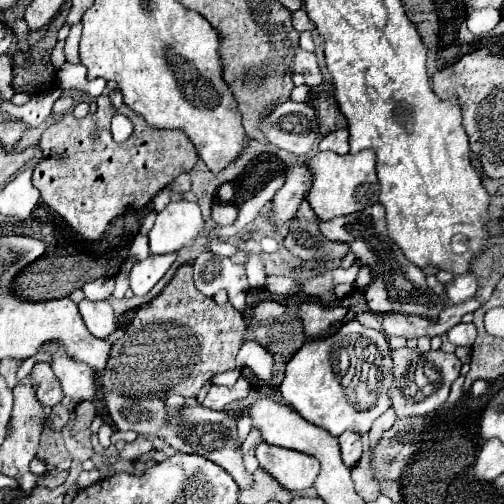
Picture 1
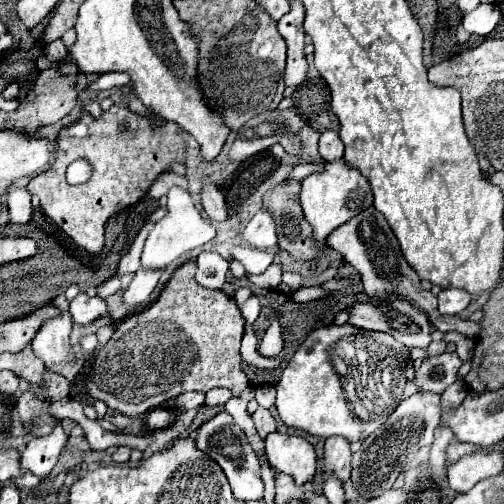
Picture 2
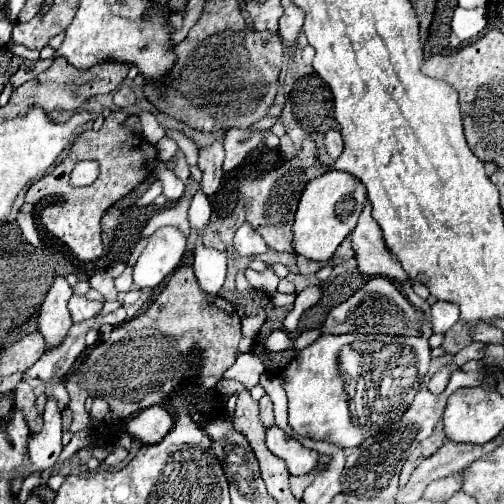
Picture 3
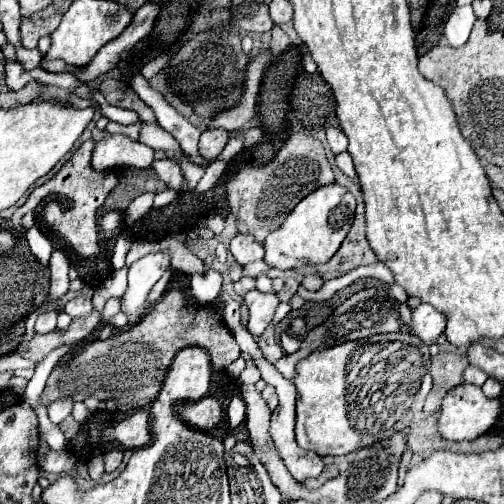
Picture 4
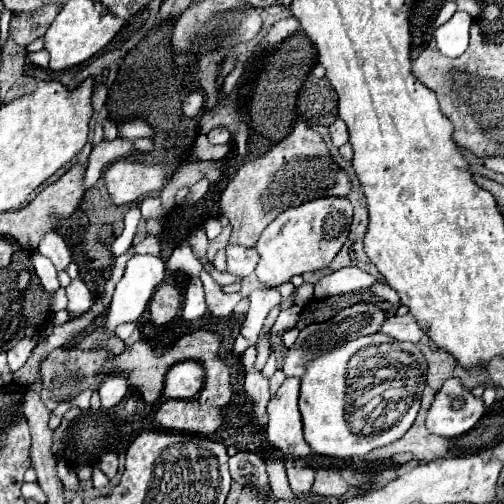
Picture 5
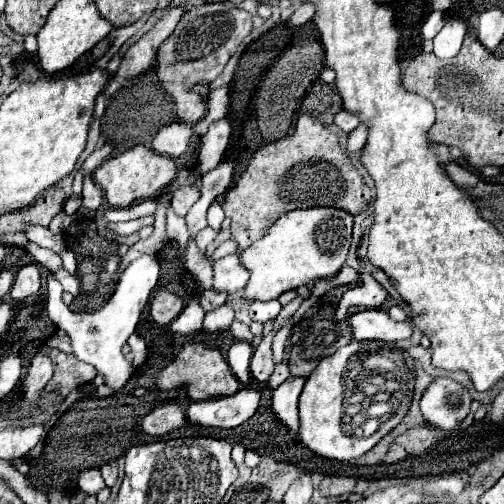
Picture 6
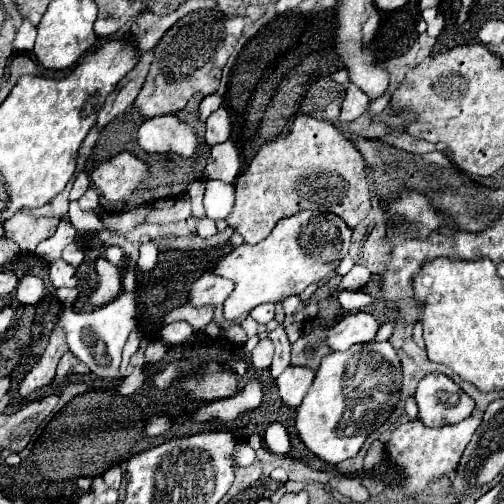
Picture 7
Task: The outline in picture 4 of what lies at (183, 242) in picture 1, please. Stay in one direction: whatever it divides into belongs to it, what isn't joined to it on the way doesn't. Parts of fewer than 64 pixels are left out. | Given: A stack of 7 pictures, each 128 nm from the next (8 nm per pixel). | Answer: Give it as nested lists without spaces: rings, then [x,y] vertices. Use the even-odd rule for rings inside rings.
[[[168,158],[164,160],[154,160],[152,162],[152,168],[156,172],[156,176],[174,192],[180,192],[180,186],[182,186],[182,172],[180,172],[180,166]],[[152,252],[134,262],[128,270],[128,288],[120,298],[122,312],[136,312],[146,304],[146,296],[150,288],[162,278],[162,274],[170,268],[170,254]]]

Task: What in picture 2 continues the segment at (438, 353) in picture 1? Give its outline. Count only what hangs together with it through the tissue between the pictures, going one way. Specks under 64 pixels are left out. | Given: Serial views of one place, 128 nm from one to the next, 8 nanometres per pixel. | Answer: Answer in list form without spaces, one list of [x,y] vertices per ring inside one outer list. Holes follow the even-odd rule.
[[[444,352],[440,356],[426,358],[420,368],[414,372],[412,382],[418,386],[420,392],[442,394],[454,380],[462,360],[456,352]]]

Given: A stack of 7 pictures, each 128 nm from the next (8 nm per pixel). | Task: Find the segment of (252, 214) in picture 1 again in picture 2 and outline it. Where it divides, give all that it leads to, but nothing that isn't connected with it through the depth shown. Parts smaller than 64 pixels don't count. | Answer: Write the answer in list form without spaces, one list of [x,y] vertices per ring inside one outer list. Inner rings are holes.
[[[298,164],[292,168],[292,172],[286,176],[286,180],[302,180],[308,174],[312,174],[316,170],[316,164]]]

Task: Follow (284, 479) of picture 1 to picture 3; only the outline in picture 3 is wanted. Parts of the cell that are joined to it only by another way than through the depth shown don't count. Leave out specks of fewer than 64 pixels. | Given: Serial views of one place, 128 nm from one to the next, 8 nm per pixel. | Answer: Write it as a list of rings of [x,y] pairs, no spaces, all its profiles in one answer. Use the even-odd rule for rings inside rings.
[[[272,426],[266,432],[266,446],[274,456],[278,456],[286,462],[288,472],[292,476],[308,474],[318,464],[318,452],[316,450],[308,450],[298,440],[288,438],[278,426]]]

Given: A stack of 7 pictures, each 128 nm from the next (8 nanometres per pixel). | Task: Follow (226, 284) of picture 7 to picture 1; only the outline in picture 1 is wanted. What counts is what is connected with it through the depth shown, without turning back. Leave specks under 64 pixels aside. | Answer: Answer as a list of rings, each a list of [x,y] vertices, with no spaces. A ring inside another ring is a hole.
[[[298,164],[298,166],[288,168],[286,182],[276,192],[276,196],[272,200],[270,220],[276,226],[282,226],[286,220],[290,220],[296,214],[298,206],[306,200],[306,192],[310,188],[310,182],[312,182],[312,172],[306,164]]]

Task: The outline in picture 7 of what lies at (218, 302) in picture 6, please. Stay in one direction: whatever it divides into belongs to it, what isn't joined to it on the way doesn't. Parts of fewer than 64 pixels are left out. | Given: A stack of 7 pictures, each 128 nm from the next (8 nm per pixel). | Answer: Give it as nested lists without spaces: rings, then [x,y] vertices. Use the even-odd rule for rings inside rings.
[[[184,304],[180,308],[174,308],[172,312],[168,312],[162,322],[176,322],[176,320],[188,320],[196,332],[202,332],[204,326],[212,320],[212,312],[214,306],[192,306],[192,304]]]

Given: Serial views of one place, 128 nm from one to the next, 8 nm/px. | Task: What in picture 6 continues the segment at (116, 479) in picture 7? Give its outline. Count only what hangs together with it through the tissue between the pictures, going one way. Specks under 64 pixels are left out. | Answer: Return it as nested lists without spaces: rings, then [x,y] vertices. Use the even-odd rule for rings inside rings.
[[[110,460],[106,464],[100,466],[100,472],[102,472],[102,478],[106,482],[106,486],[114,486],[116,478],[118,478],[118,466],[116,466],[116,460]]]

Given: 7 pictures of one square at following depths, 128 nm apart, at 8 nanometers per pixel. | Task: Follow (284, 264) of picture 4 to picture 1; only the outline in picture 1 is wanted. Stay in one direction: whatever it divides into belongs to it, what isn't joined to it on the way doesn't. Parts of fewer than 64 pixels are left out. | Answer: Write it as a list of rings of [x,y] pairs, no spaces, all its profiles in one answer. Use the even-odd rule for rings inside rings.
[[[362,150],[358,154],[334,154],[334,152],[318,152],[314,158],[306,160],[310,166],[314,180],[308,190],[308,202],[320,220],[332,220],[336,216],[346,216],[352,212],[360,212],[378,202],[380,182],[376,176],[376,152]]]

